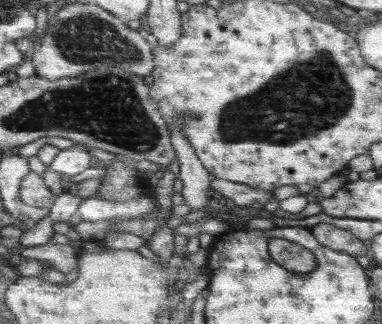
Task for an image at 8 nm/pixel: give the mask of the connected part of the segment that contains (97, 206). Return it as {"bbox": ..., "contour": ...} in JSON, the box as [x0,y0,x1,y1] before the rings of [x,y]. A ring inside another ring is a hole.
{"bbox":[70,196,156,225],"contour":[[[141,196],[128,202],[110,202],[96,197],[84,199],[75,211],[75,218],[70,220],[71,225],[78,224],[82,220],[98,222],[98,220],[124,220],[145,218],[153,211],[156,197]]]}

